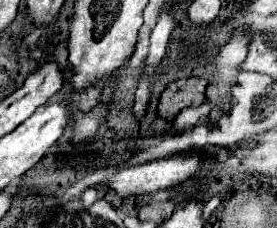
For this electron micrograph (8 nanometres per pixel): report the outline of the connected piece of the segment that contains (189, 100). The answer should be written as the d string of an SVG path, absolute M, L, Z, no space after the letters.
M189 77L189 79L181 79L181 81L173 81L161 95L159 99L159 115L163 119L173 121L181 109L189 107L189 105L201 105L207 101L205 97L205 89L207 89L207 81L201 77Z

